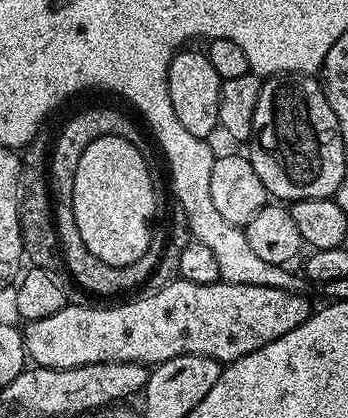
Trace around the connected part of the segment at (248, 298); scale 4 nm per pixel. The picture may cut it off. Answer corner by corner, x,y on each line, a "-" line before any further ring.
176,280
164,289
145,294
141,300
132,300
129,304
116,302
113,308
97,308
97,306
78,306
69,303
58,314
50,314
50,318
30,320
23,325
24,348
28,352
29,361
33,365
53,370
64,352
71,348
71,367
76,369
90,363
130,363
155,366
170,358
179,356
205,356
211,360
231,362
282,338
282,334
290,334
294,326
302,326
306,318
312,315
313,305
308,305
304,296
295,296
295,291
287,288
266,288
249,284
195,284
189,280

